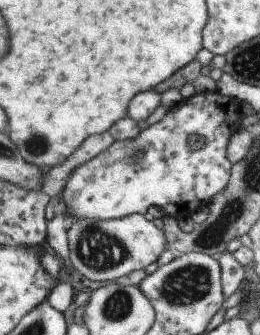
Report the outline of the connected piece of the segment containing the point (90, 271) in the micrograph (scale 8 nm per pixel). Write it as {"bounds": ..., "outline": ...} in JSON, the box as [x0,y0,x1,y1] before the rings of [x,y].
{"bounds":[69,213,168,282],"outline":[[[134,213],[121,219],[76,219],[70,228],[69,237],[71,240],[71,260],[74,267],[90,280],[100,282],[114,282],[122,276],[128,276],[136,270],[148,268],[150,264],[160,260],[160,254],[168,249],[168,239],[164,228],[157,228],[156,222],[148,220],[142,213]]]}

